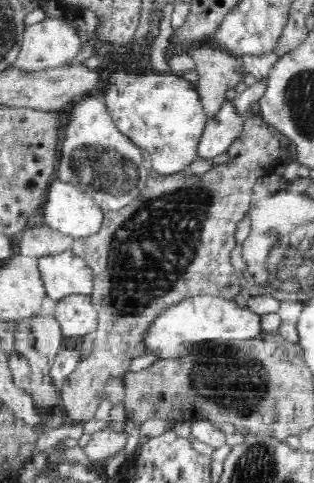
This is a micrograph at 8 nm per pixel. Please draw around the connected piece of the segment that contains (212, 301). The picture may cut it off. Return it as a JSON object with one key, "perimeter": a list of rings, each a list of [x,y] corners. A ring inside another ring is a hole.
{"perimeter":[[[201,295],[193,298],[188,298],[180,305],[166,310],[160,319],[153,323],[152,330],[149,331],[149,353],[157,353],[163,358],[177,358],[180,352],[186,352],[193,343],[199,341],[215,341],[221,340],[224,342],[242,342],[245,340],[253,340],[257,336],[261,336],[264,332],[261,329],[262,316],[246,307],[239,307],[232,299],[227,300],[219,297],[212,297],[209,295]]]}

